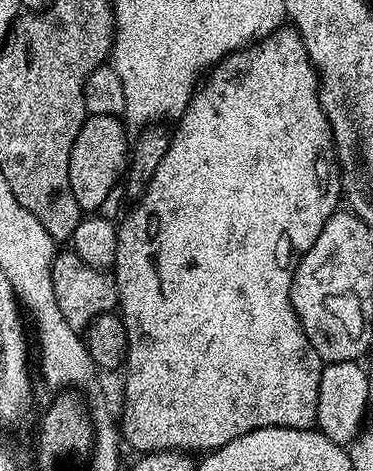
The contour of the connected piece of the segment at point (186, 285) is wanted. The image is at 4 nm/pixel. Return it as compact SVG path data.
M284 26L273 34L266 36L263 40L248 44L246 48L240 51L229 53L225 59L220 60L218 64L210 69L209 75L202 81L201 87L192 96L191 101L187 103L187 109L178 117L178 120L179 125L174 125L171 133L169 150L165 154L165 158L161 158L161 166L157 166L157 174L153 174L153 182L149 182L143 199L134 205L135 209L124 218L123 224L121 220L121 223L118 225L119 245L117 246L117 258L115 259L113 275L115 285L119 291L117 312L118 315L122 316L123 325L127 331L127 358L125 361L127 377L123 380L123 396L127 399L127 409L124 410L123 416L121 412L121 436L125 441L126 447L128 444L129 447L136 448L136 453L139 454L144 452L160 452L161 450L178 450L192 454L206 454L214 452L216 448L225 446L229 442L233 442L233 438L241 438L241 434L249 434L253 430L261 430L262 428L310 428L315 424L318 387L321 384L321 374L325 365L323 359L317 354L317 350L313 350L313 346L309 342L309 338L293 310L291 305L291 283L295 277L295 268L299 265L299 259L311 249L313 242L317 242L325 222L340 207L341 184L336 179L337 168L332 160L333 141L331 139L331 127L325 118L323 107L319 101L319 74L315 71L314 66L311 65L311 59L305 50L303 39L300 38L297 29L293 26Z

